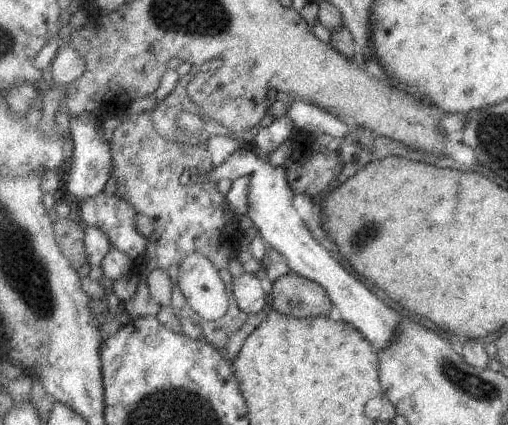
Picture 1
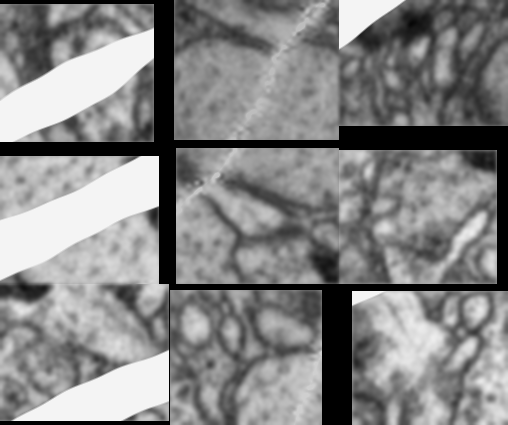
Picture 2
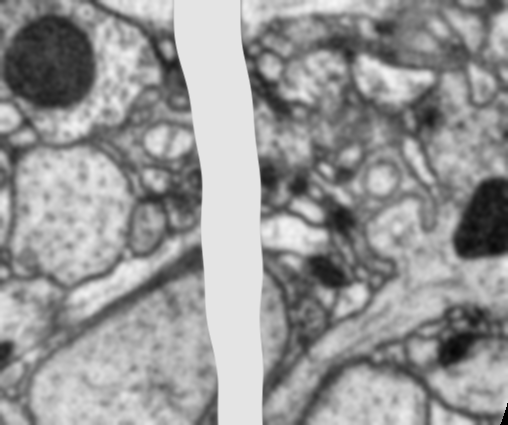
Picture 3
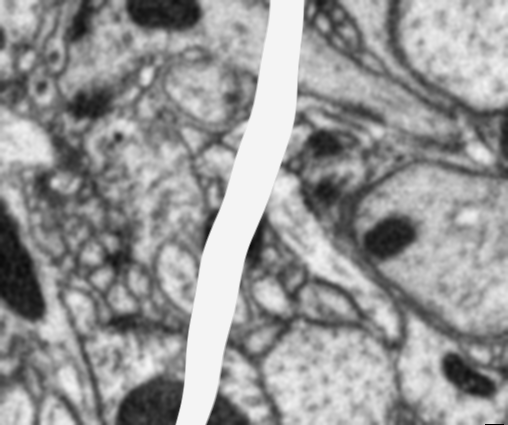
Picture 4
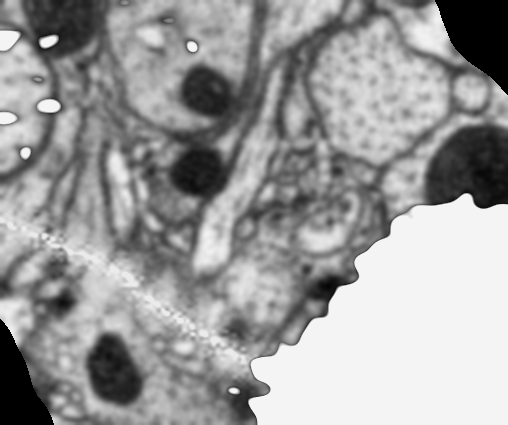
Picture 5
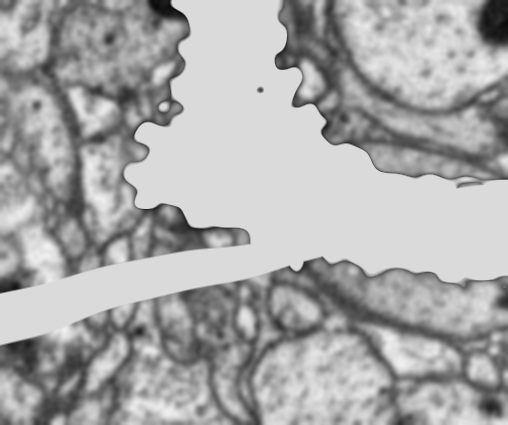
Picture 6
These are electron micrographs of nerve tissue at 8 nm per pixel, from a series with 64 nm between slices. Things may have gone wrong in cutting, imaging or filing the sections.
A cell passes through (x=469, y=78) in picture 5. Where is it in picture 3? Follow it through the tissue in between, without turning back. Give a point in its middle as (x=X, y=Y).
(x=4, y=118)

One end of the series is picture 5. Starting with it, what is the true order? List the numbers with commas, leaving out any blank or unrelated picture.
5, 4, 1, 3, 2, 6

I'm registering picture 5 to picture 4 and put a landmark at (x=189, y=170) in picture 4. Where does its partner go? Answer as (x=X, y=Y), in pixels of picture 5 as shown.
(x=233, y=263)

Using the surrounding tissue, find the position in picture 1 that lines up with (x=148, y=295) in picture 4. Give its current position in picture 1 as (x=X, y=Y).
(x=166, y=299)

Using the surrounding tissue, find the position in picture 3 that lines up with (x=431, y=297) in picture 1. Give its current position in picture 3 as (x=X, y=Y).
(x=90, y=351)

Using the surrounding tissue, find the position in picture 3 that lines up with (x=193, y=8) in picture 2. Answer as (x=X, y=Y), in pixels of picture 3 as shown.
(x=316, y=338)

